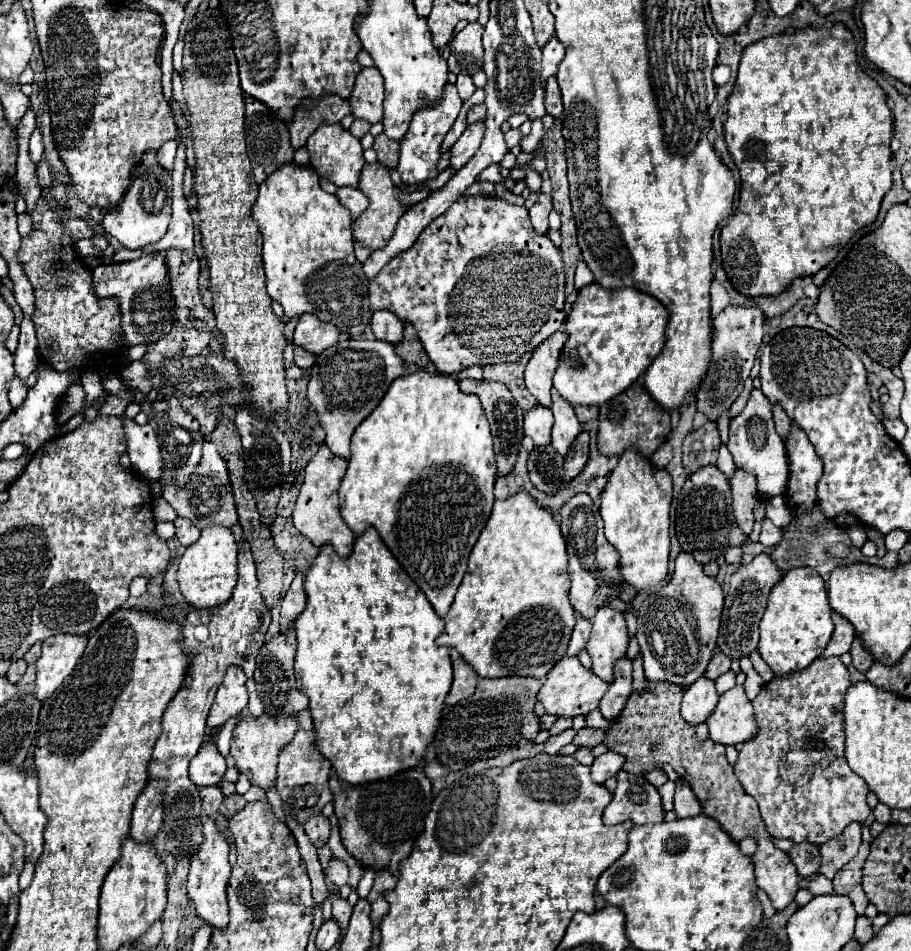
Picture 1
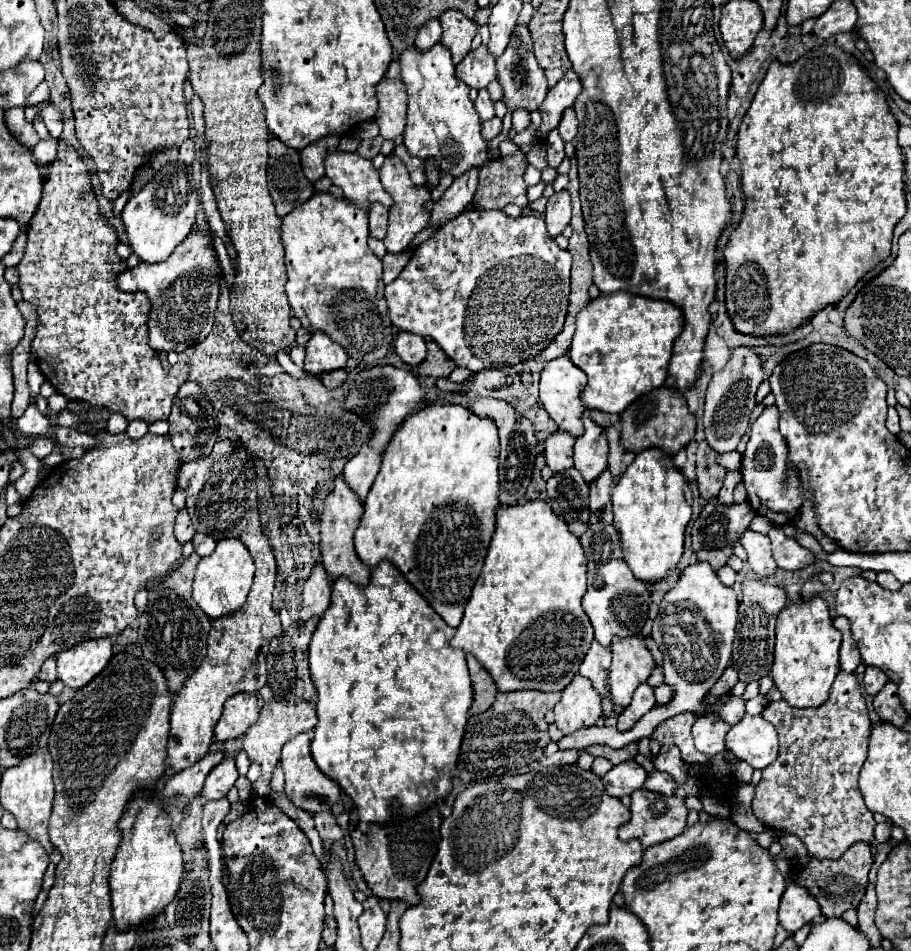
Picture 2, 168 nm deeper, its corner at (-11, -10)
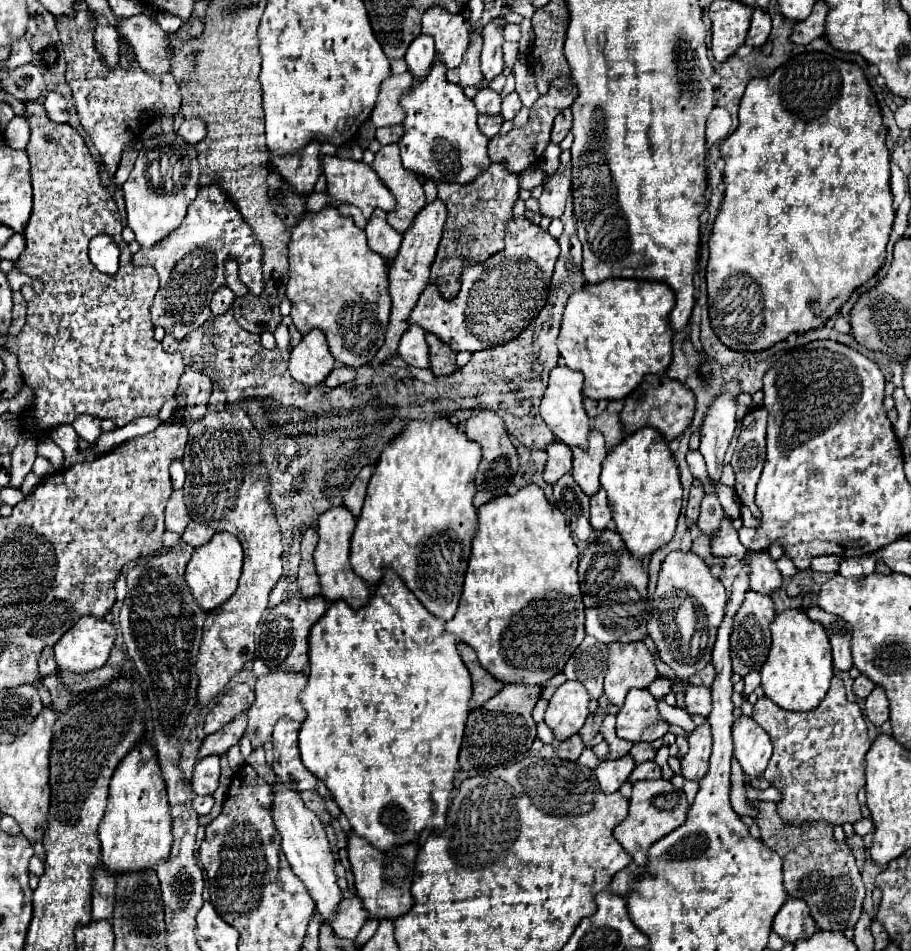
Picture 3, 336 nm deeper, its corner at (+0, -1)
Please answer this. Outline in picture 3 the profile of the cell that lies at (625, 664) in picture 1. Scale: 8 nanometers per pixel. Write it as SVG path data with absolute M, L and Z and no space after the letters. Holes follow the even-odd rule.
M631 689L625 705L617 713L617 737L631 743L651 743L667 733L669 723L659 715L655 697L645 689Z

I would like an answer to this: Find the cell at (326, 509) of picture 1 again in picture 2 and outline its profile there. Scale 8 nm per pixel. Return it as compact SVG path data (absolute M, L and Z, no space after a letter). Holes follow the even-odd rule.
M338 474L334 478L334 490L324 498L324 512L320 516L320 552L322 552L322 564L332 580L346 576L356 584L368 584L370 568L358 558L354 550L354 530L358 526L358 520L362 516L364 508L360 498L356 498L354 490L348 486L344 474Z

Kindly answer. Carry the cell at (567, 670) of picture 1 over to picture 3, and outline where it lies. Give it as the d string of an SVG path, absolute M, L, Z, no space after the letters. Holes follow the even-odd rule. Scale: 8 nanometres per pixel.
M565 681L549 701L545 723L557 741L579 733L589 715L589 693L579 681Z

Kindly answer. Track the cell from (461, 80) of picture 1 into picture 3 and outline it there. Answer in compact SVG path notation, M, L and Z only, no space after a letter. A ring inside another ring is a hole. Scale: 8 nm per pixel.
M481 89L473 99L479 113L485 115L501 115L501 95L491 89Z

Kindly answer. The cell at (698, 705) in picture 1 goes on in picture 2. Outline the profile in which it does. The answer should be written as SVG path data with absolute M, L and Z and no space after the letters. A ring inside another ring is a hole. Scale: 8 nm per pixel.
M704 712L696 718L692 726L694 744L700 752L712 758L724 750L724 736L728 730L730 730L730 724L726 724L718 714Z

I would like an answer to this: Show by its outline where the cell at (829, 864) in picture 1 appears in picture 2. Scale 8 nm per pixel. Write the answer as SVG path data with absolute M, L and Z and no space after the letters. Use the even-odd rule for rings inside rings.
M856 842L838 860L816 860L810 858L806 868L796 868L792 872L794 882L808 888L808 892L818 900L824 916L842 916L844 910L856 908L864 896L864 886L868 882L868 872L872 868L872 854L868 842Z

